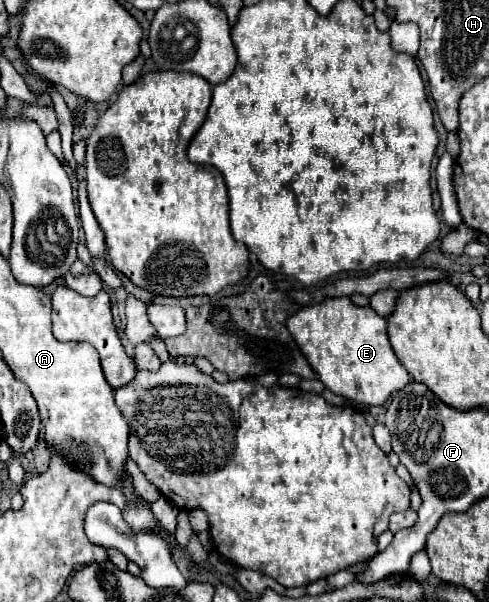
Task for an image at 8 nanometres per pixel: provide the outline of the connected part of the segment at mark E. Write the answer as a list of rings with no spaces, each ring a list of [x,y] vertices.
[[[347,296],[303,306],[287,322],[319,380],[333,394],[365,406],[381,406],[393,392],[403,390],[411,382],[409,372],[389,344],[387,320],[375,314],[375,310],[355,306]]]

